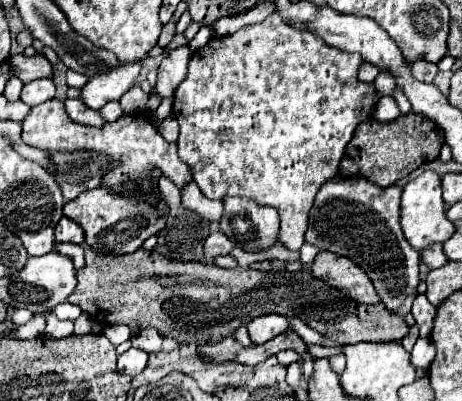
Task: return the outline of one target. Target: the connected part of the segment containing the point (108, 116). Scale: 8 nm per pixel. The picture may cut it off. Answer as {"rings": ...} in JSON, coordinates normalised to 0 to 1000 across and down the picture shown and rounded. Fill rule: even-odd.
{"rings":[[[236,254],[236,259],[227,259],[227,264],[219,269],[219,284],[223,284],[223,294],[227,294],[232,304],[236,304],[236,299],[258,299],[258,294],[266,289],[258,254]]]}

